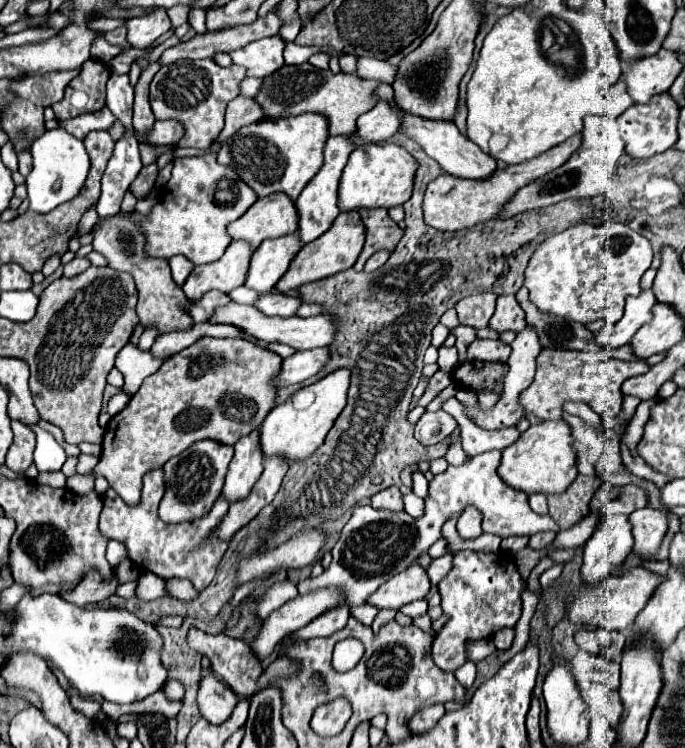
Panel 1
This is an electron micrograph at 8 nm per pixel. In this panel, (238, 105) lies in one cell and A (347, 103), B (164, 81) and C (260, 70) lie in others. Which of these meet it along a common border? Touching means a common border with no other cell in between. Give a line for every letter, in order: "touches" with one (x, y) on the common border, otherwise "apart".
A: touches (260, 105)
B: touches (224, 116)
C: apart

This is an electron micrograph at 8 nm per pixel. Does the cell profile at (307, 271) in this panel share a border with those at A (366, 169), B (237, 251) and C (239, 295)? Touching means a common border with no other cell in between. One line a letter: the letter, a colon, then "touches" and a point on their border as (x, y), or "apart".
A: touches (349, 210)
B: apart
C: apart

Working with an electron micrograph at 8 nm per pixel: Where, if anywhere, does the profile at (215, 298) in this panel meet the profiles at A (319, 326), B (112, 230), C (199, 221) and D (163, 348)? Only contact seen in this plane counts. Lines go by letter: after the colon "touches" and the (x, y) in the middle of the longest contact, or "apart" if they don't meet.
A: touches (215, 309)
B: touches (188, 312)
C: apart
D: touches (201, 323)

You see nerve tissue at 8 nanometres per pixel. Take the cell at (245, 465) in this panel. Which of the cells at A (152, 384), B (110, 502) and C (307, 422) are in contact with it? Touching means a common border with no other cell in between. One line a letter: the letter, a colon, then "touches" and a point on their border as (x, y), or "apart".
A: touches (244, 436)
B: touches (225, 498)
C: touches (260, 443)

